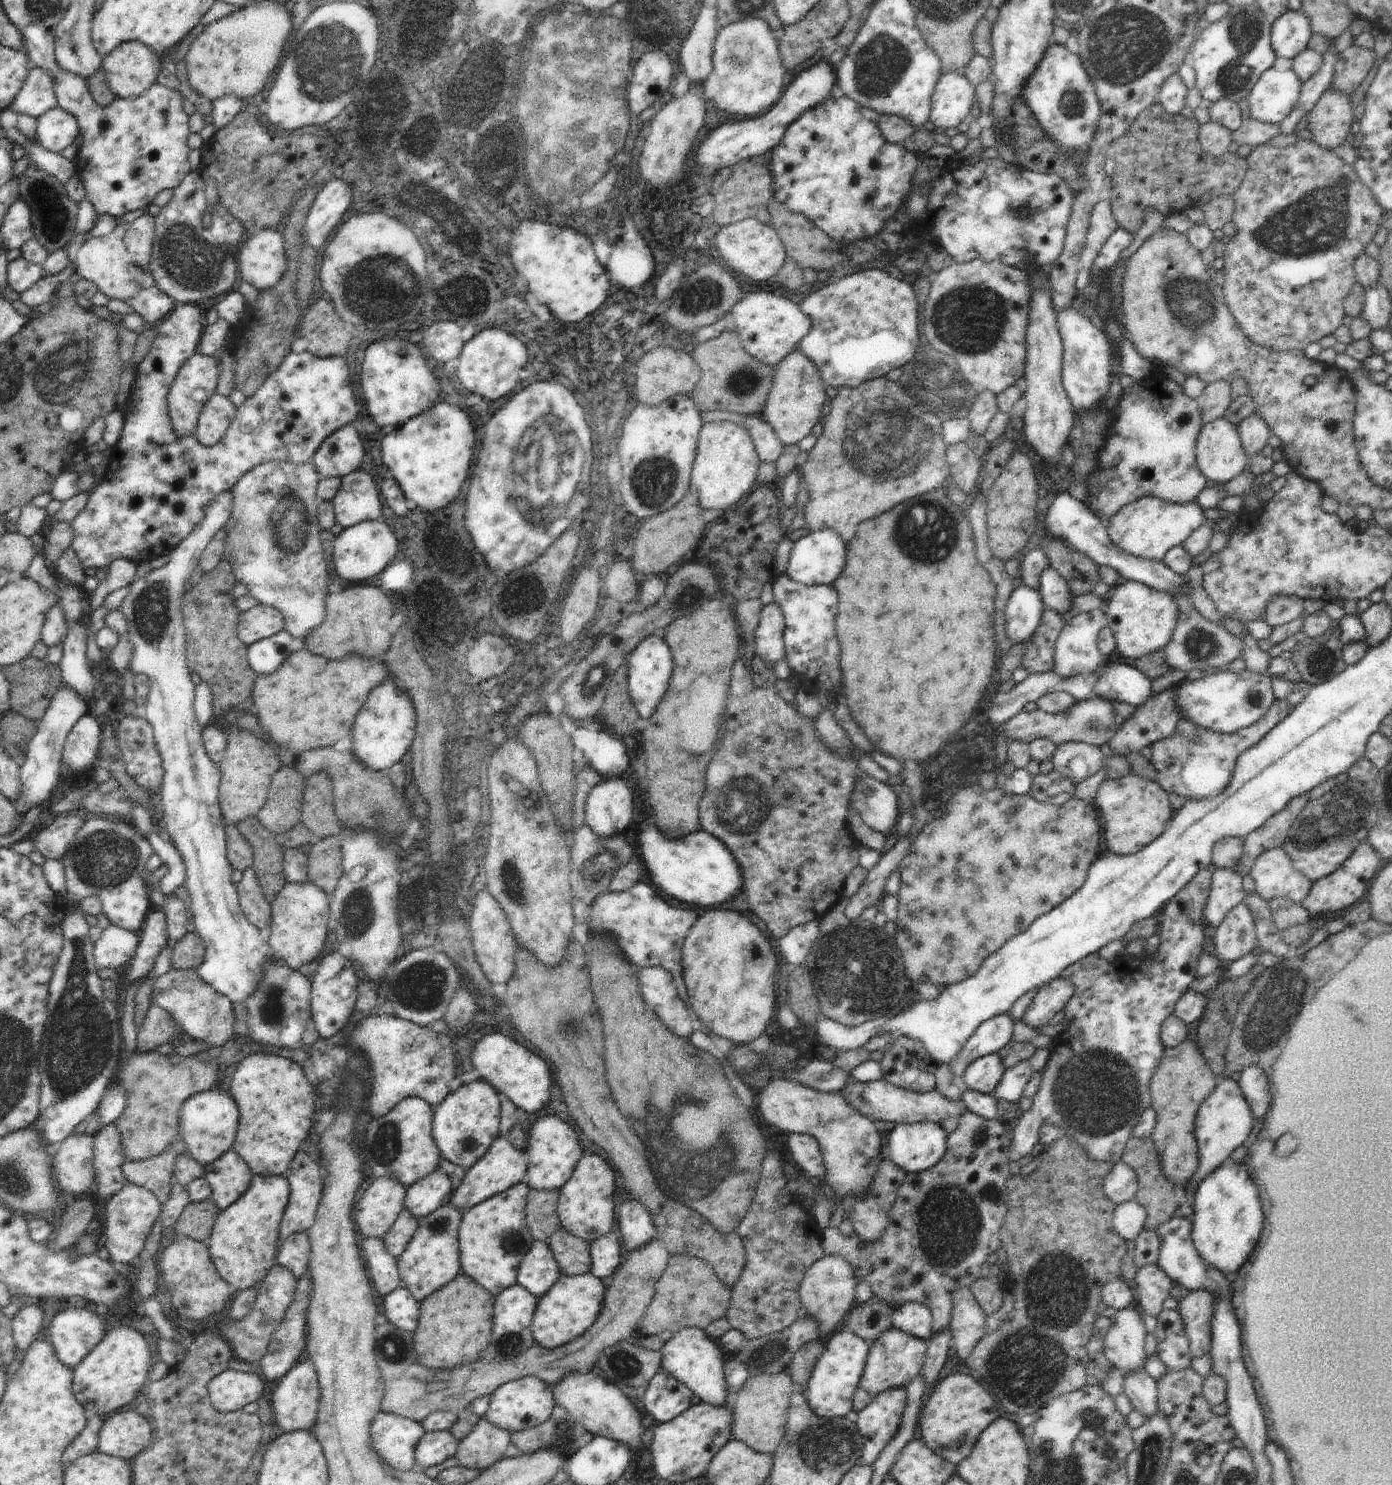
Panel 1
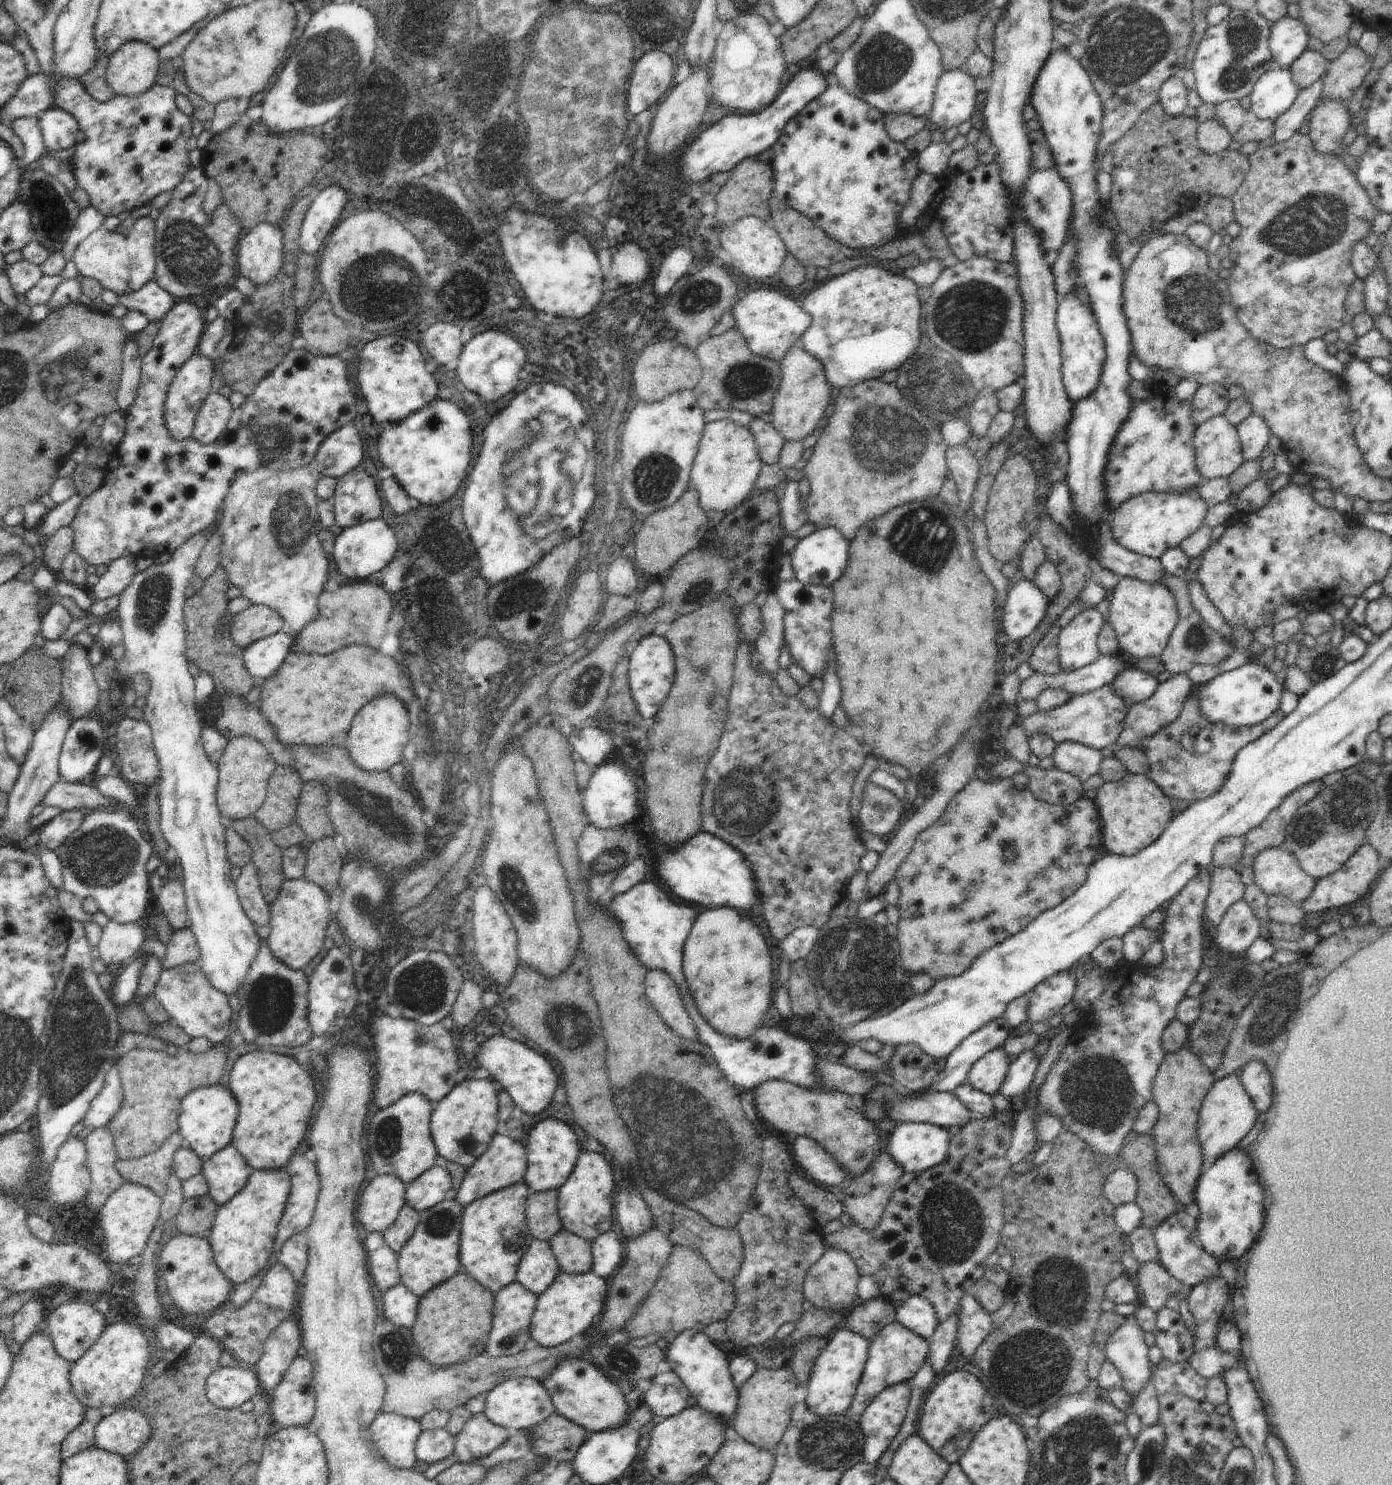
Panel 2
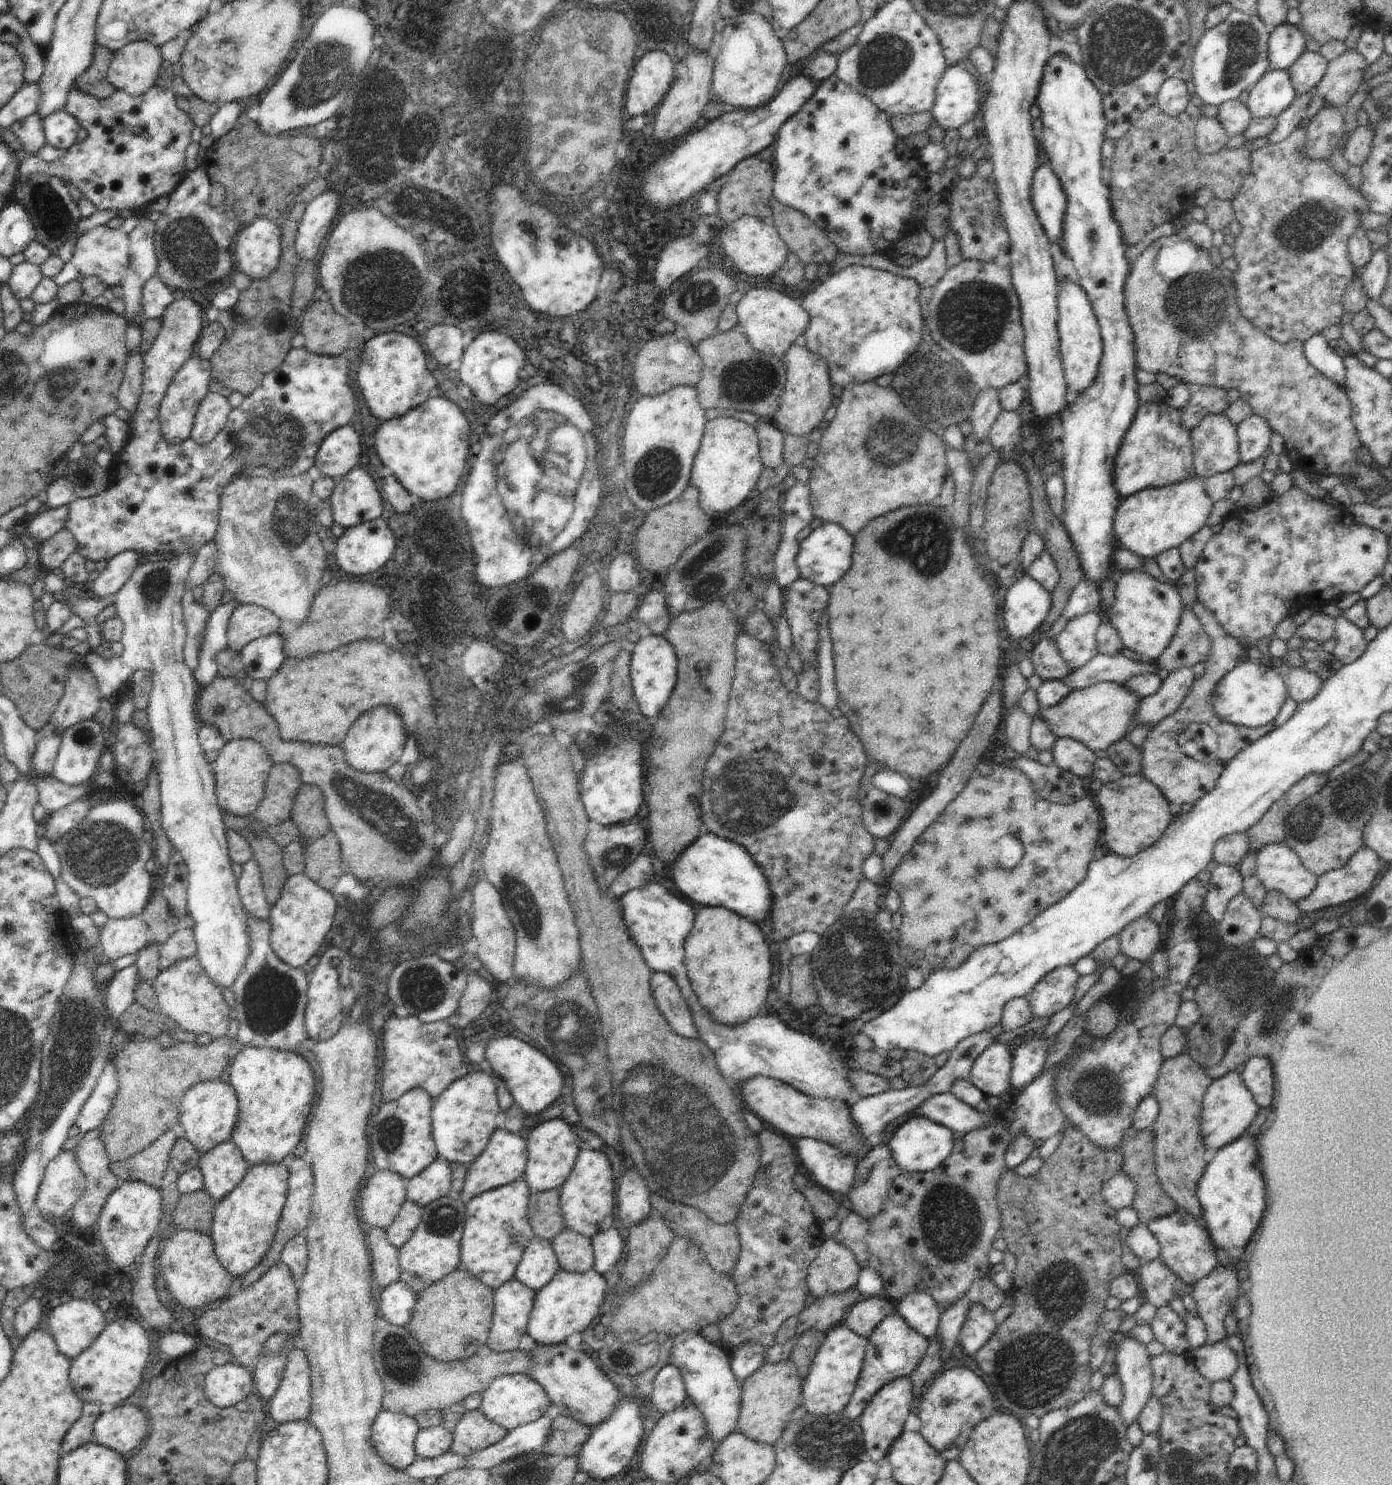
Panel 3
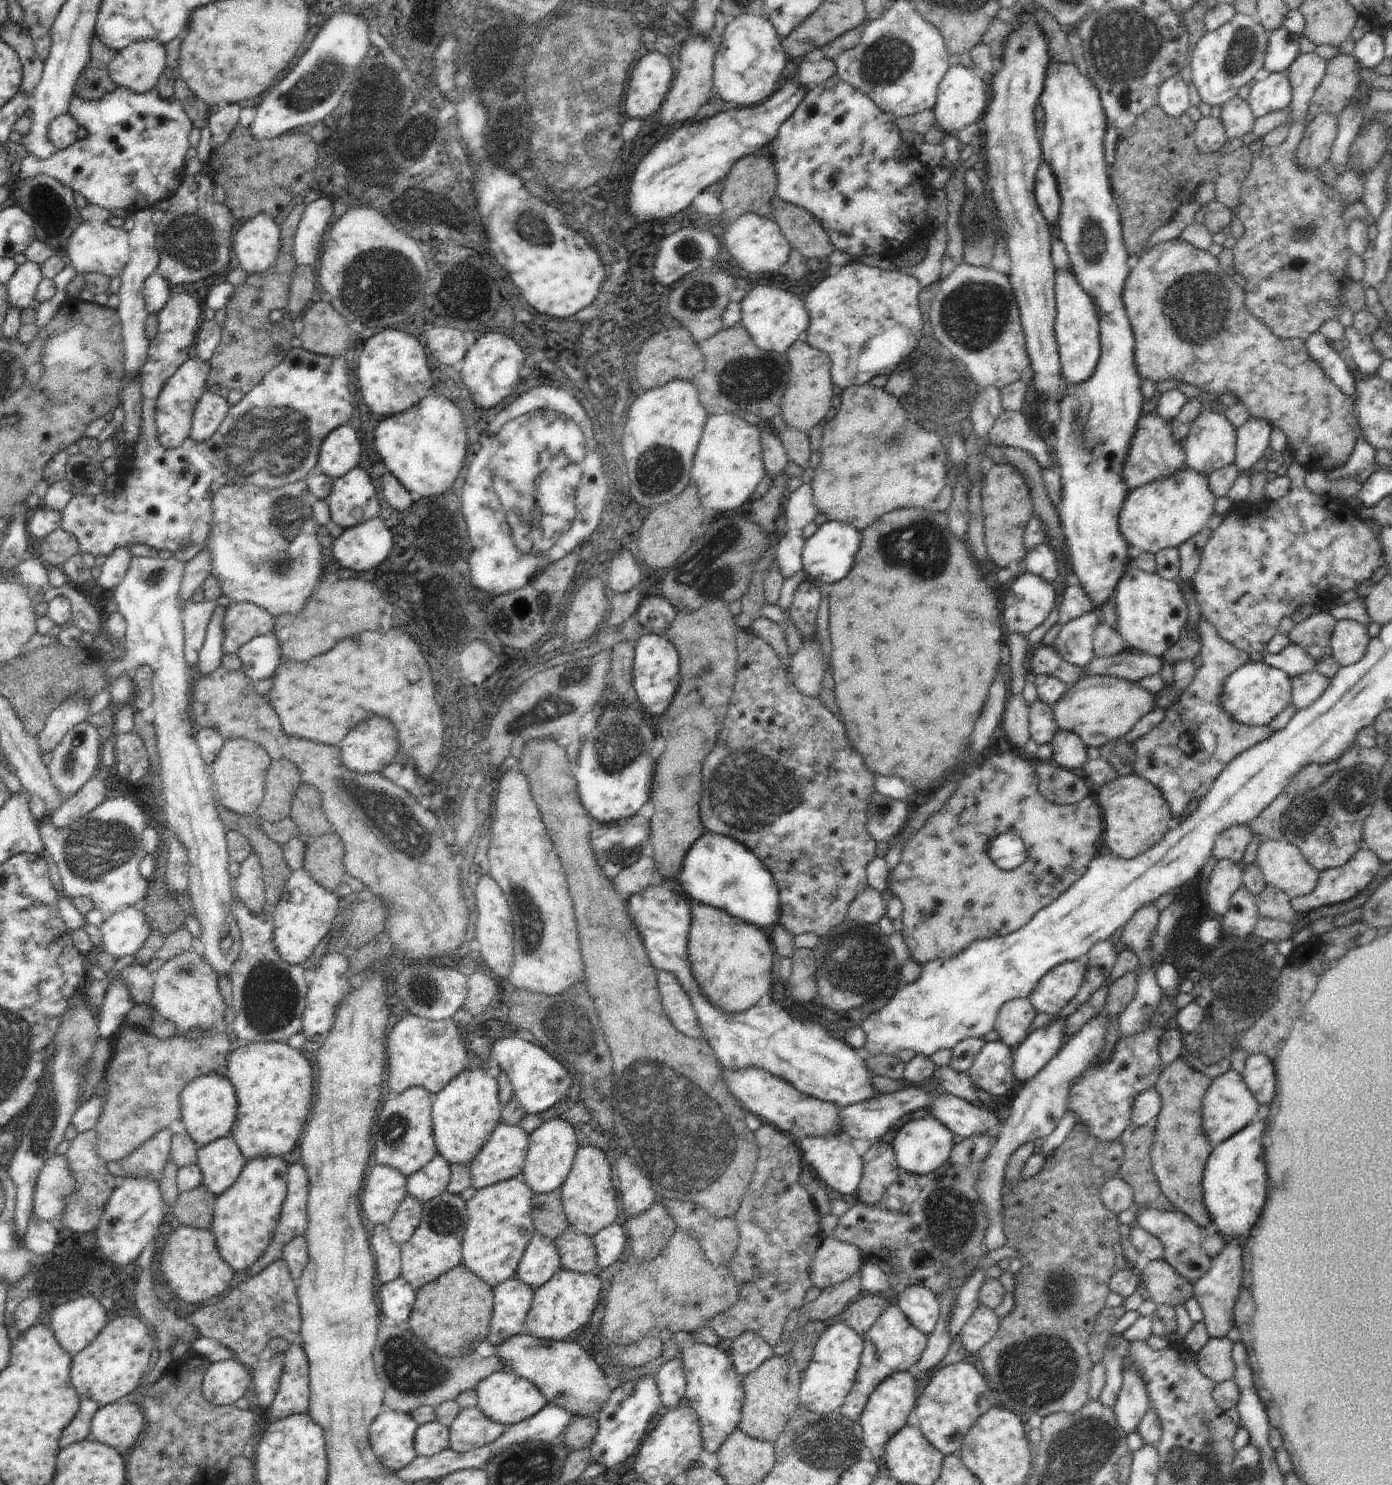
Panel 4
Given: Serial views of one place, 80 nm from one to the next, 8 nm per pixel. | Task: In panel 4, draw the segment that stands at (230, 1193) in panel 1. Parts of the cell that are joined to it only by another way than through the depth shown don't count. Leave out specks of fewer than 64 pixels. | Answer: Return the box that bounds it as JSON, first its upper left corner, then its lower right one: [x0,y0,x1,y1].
[197,1134,247,1197]

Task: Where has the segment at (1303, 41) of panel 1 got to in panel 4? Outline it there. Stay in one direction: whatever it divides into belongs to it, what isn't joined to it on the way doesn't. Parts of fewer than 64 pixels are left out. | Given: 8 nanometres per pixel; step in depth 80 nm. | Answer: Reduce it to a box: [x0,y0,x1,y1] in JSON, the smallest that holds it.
[1263,25,1301,72]

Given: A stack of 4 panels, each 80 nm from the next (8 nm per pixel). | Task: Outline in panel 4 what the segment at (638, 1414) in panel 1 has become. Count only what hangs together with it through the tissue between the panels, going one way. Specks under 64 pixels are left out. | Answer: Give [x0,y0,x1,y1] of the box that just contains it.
[495,1333,614,1419]

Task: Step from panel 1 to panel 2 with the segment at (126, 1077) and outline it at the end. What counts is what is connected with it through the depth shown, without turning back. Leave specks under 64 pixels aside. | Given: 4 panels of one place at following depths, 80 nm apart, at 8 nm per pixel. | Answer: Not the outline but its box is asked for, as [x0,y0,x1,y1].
[106,1044,226,1160]

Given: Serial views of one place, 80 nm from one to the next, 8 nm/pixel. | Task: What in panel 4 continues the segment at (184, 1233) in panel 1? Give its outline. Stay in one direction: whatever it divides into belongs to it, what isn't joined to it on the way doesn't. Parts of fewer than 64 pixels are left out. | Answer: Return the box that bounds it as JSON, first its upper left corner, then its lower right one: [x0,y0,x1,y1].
[171,1183,216,1230]

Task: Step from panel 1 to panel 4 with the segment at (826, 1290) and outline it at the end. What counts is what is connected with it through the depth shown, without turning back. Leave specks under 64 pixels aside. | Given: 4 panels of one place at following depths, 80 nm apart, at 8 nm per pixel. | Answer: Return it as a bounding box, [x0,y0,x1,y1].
[809,1236,863,1290]

